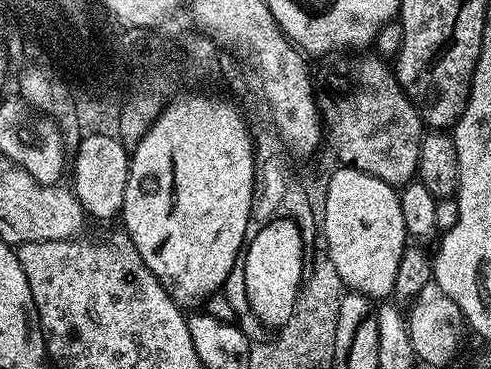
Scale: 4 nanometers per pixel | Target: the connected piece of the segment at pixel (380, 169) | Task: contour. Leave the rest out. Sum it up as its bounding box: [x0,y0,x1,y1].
[314,52,426,188]

